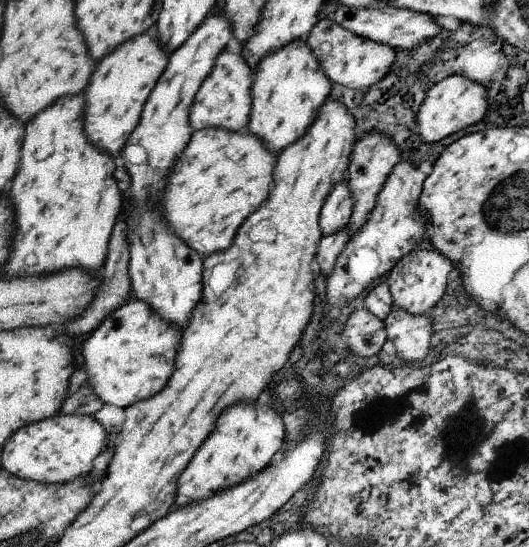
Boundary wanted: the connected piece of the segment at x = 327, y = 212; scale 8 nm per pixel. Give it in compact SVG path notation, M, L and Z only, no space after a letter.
M348 181L334 185L332 195L328 195L328 203L324 203L324 211L320 211L322 235L334 237L336 233L344 231L350 221L352 207L354 207L354 201L352 201L352 193L348 189Z

